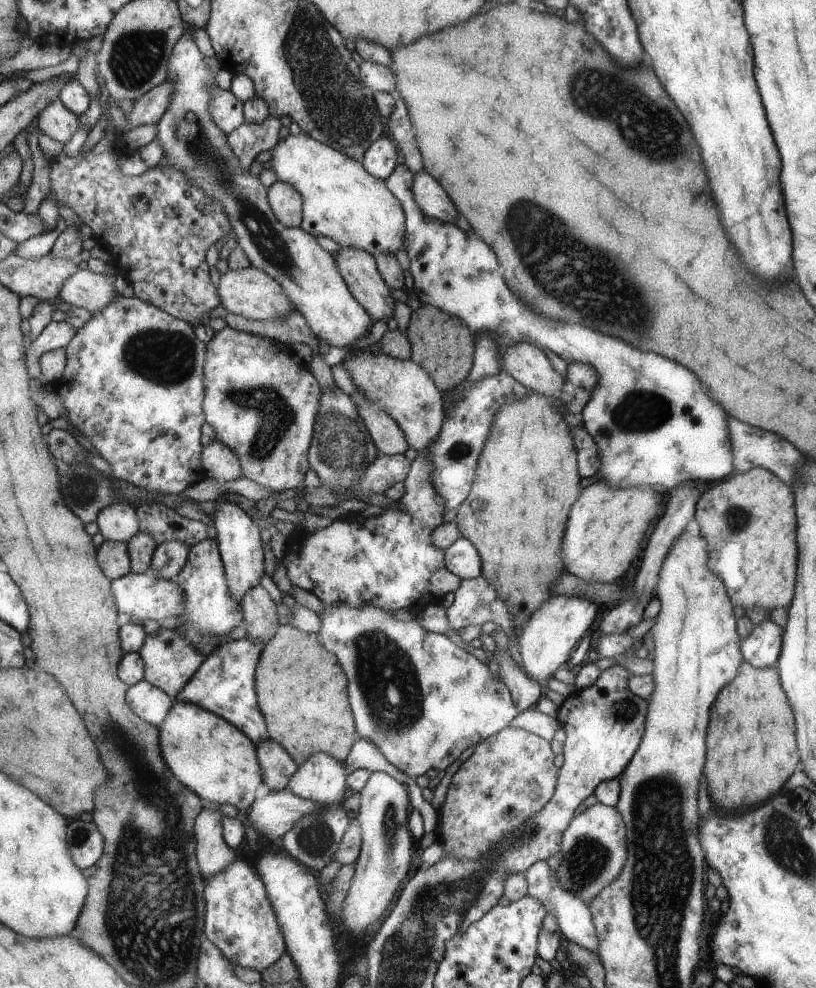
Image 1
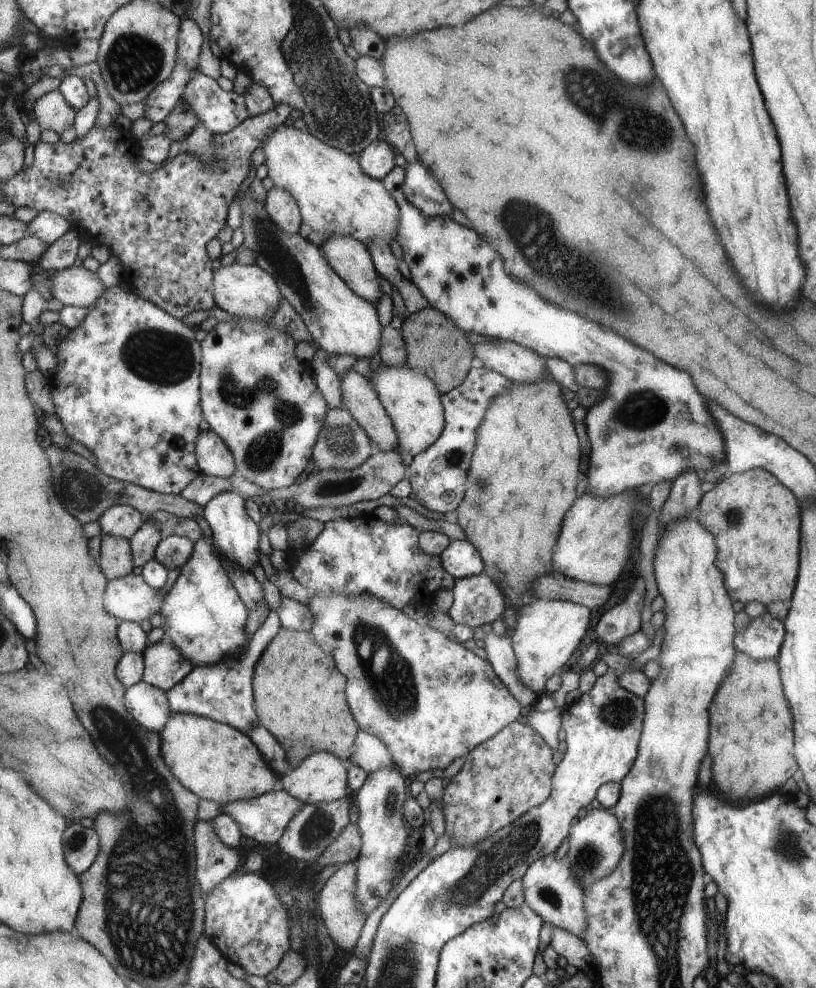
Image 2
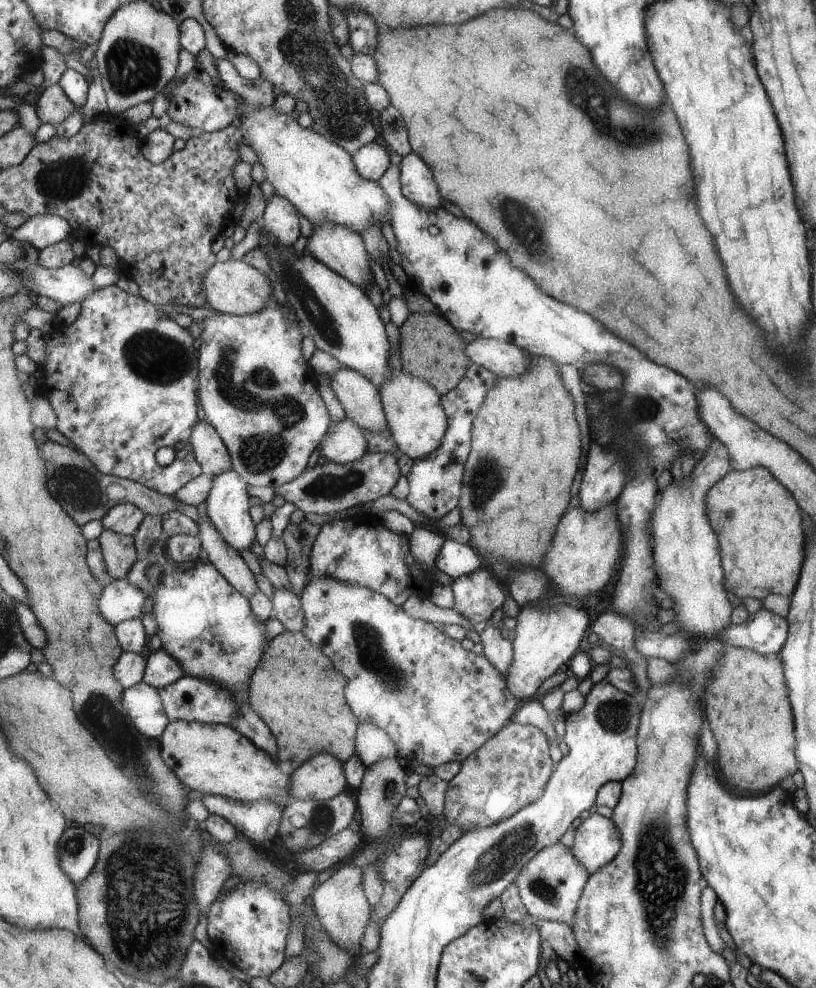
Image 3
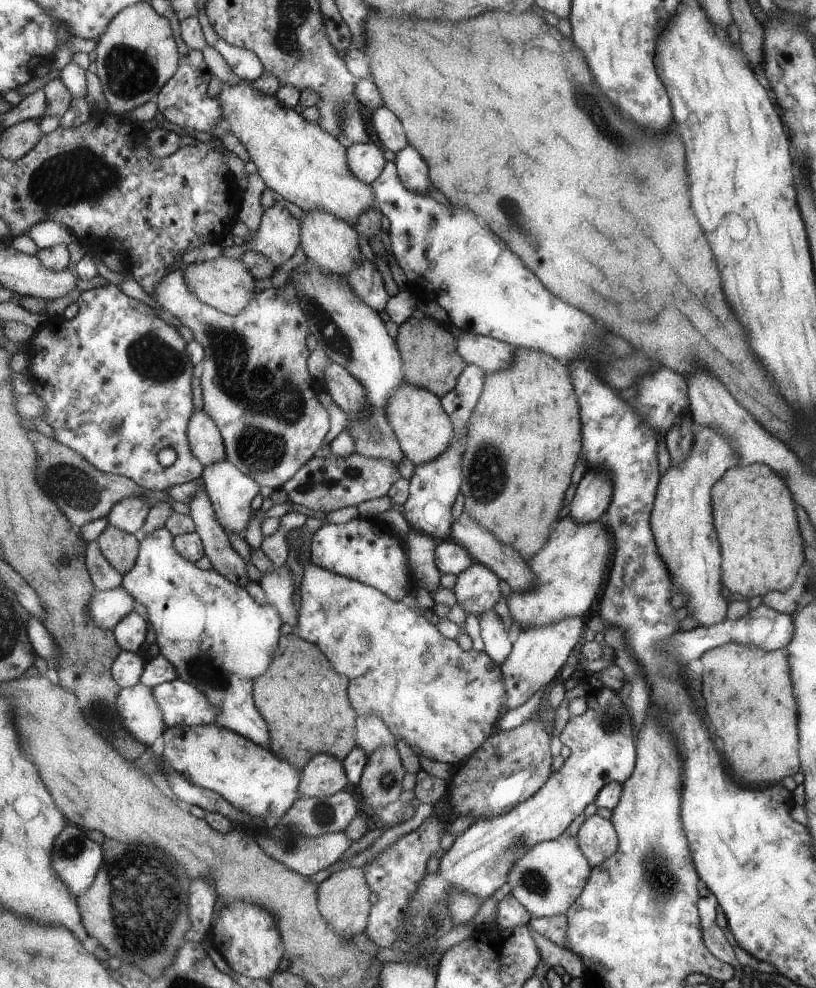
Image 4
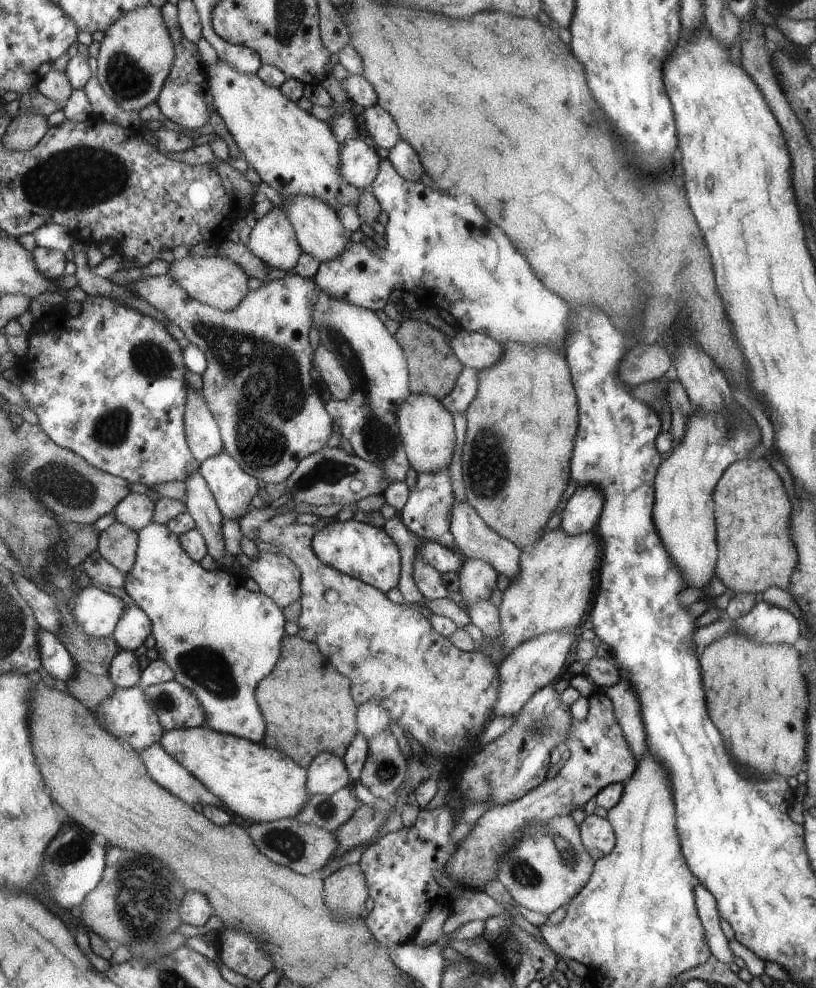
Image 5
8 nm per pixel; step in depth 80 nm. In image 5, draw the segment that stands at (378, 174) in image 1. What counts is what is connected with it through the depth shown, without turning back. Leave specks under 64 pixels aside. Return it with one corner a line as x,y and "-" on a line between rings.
351,139
340,143
340,146
339,171
343,179
359,189
370,188
380,170
378,152
360,139

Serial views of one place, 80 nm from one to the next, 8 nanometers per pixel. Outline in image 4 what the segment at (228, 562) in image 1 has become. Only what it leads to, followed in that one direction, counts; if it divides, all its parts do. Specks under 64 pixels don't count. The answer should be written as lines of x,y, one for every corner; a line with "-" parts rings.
228,460
208,465
203,470
202,480
205,484
204,490
212,503
214,516
219,525
224,528
228,536
237,534
245,539
248,522
250,522
254,513
254,510
250,507
250,502
259,493
261,486
248,475
242,474
240,469

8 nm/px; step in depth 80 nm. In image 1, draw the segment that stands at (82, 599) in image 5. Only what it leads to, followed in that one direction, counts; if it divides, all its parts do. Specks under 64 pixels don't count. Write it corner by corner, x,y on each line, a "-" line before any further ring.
130,572
123,577
112,581
113,595
117,609
122,616
133,616
142,621
164,620
172,616
180,615
183,612
183,601
185,592
176,578
156,579
150,573

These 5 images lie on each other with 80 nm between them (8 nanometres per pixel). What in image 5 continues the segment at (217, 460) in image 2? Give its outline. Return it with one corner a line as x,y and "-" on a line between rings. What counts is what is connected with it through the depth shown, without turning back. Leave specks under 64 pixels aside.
190,384
188,394
188,410
185,410
186,435
192,454
202,464
207,458
222,451
224,442
203,394
192,389

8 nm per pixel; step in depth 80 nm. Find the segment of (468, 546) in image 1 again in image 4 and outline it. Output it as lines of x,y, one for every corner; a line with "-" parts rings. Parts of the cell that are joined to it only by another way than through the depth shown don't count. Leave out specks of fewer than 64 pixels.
439,540
435,550
435,563
441,574
458,576
470,569
474,562
467,548
454,540

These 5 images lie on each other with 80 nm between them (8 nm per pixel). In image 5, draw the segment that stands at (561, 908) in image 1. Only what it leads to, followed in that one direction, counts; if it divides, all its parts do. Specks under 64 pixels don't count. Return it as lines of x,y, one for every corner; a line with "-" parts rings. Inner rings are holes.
555,817
545,823
533,821
523,829
523,840
501,863
497,880
510,892
517,906
551,915
582,892
591,880
595,862
590,851
583,845
582,832
570,817
-
554,836
564,838
572,847
570,858
564,858
554,843

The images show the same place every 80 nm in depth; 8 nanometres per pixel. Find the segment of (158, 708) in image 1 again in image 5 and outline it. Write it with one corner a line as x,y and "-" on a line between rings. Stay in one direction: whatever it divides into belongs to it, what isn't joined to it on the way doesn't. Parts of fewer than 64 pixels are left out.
139,684
125,689
118,688
108,701
103,703
101,720
106,730
123,743
128,743
139,754
144,749
158,743
166,732
152,704

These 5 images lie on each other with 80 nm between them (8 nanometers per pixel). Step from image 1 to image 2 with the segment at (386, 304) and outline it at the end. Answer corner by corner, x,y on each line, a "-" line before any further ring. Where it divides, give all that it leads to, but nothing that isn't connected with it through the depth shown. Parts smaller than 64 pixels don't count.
330,234
327,237
319,247
328,263
356,294
377,306
383,292
378,280
379,272
375,270
367,245
348,234

